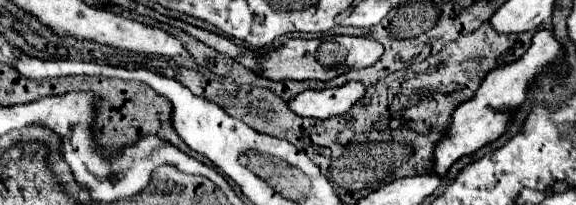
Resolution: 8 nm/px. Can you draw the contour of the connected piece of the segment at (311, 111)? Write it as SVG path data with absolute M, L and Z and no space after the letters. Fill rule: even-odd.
M351 81L331 89L309 89L293 97L287 105L299 117L329 119L347 113L365 95L365 85Z

